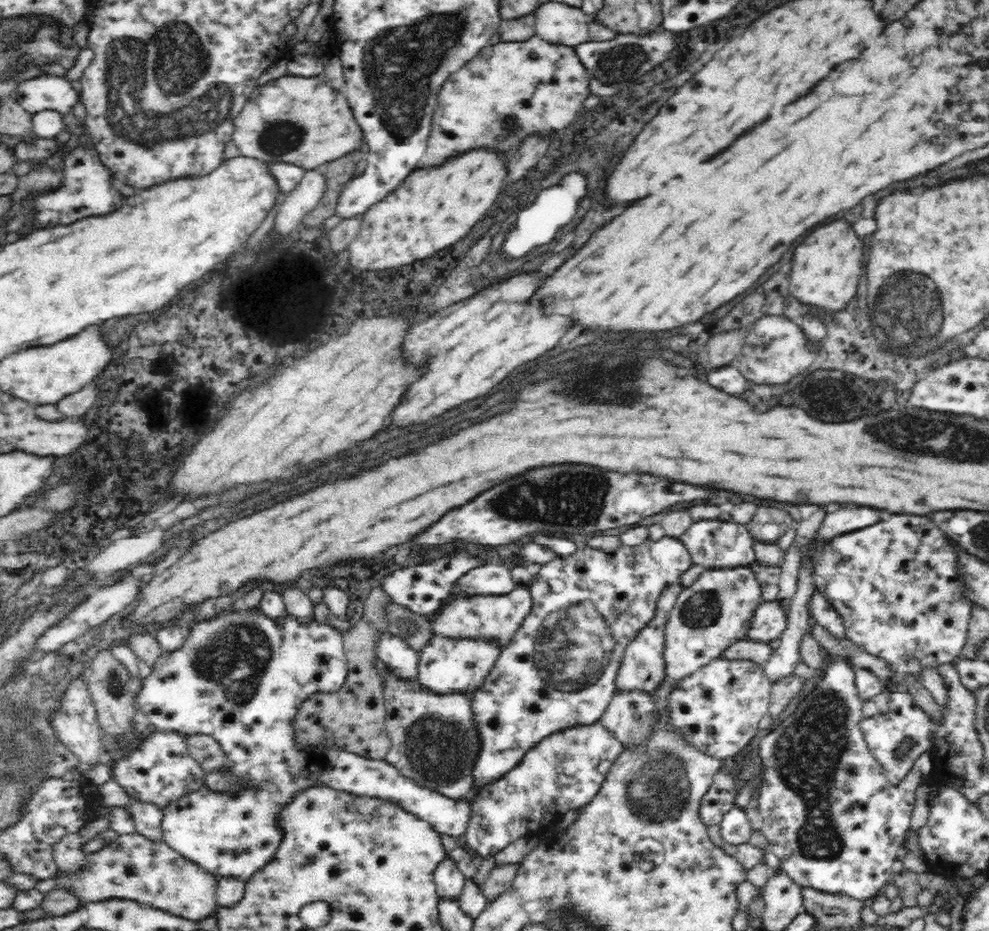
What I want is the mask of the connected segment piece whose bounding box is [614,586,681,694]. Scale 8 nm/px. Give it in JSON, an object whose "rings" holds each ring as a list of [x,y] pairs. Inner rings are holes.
{"rings":[[[672,586],[666,590],[666,594],[660,598],[657,606],[656,618],[647,624],[636,638],[633,638],[625,652],[620,658],[620,664],[616,668],[616,678],[614,678],[614,685],[616,691],[622,694],[640,691],[644,693],[654,694],[664,680],[667,678],[667,664],[665,657],[666,650],[666,622],[668,622],[668,612],[674,606],[677,595],[681,592],[678,586]]]}

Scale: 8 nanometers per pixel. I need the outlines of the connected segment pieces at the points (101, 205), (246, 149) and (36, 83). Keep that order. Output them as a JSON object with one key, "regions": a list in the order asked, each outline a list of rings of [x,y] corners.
{"regions":[[[[78,145],[66,153],[63,161],[63,186],[60,189],[50,190],[35,200],[35,222],[40,228],[54,226],[54,224],[68,224],[84,216],[104,214],[108,210],[116,210],[120,206],[122,196],[118,192],[117,184],[111,180],[112,174],[98,158],[92,145],[81,147]]],[[[326,74],[314,77],[282,76],[262,87],[256,87],[235,118],[232,141],[244,156],[262,158],[267,162],[290,162],[304,169],[316,168],[348,153],[358,153],[364,131],[356,120],[345,90],[340,91],[328,83]]],[[[44,74],[41,77],[24,81],[15,89],[13,95],[24,111],[31,116],[44,110],[54,110],[62,116],[73,115],[74,108],[78,106],[78,102],[81,102],[80,94],[72,86],[70,80],[59,75]]]]}

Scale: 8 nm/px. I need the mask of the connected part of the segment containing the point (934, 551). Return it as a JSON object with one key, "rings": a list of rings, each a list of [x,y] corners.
{"rings":[[[892,516],[886,522],[841,534],[826,544],[814,568],[814,581],[820,592],[840,613],[845,637],[864,652],[877,656],[889,666],[890,676],[904,691],[916,681],[923,686],[923,672],[948,665],[961,656],[967,641],[972,605],[967,602],[961,578],[955,570],[955,554],[946,545],[944,534],[924,516]]]}

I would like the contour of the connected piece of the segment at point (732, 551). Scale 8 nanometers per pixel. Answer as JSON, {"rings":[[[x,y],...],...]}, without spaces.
{"rings":[[[700,520],[694,522],[684,534],[682,542],[692,556],[693,564],[706,569],[735,568],[756,563],[754,535],[746,528],[746,524],[720,522],[720,520]]]}

